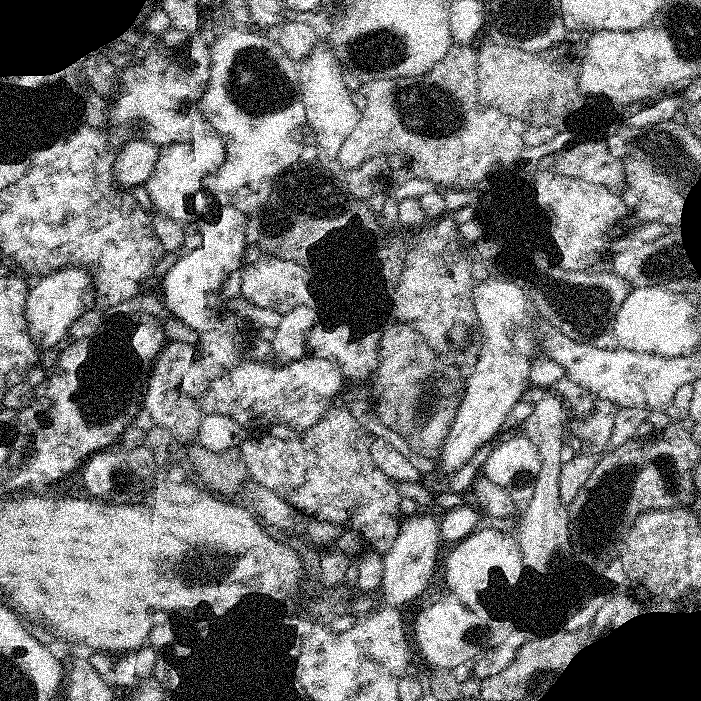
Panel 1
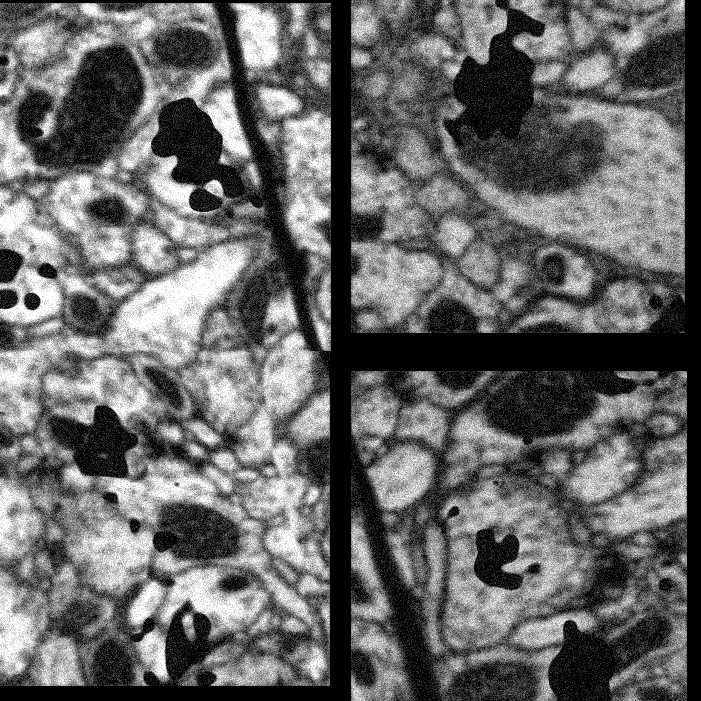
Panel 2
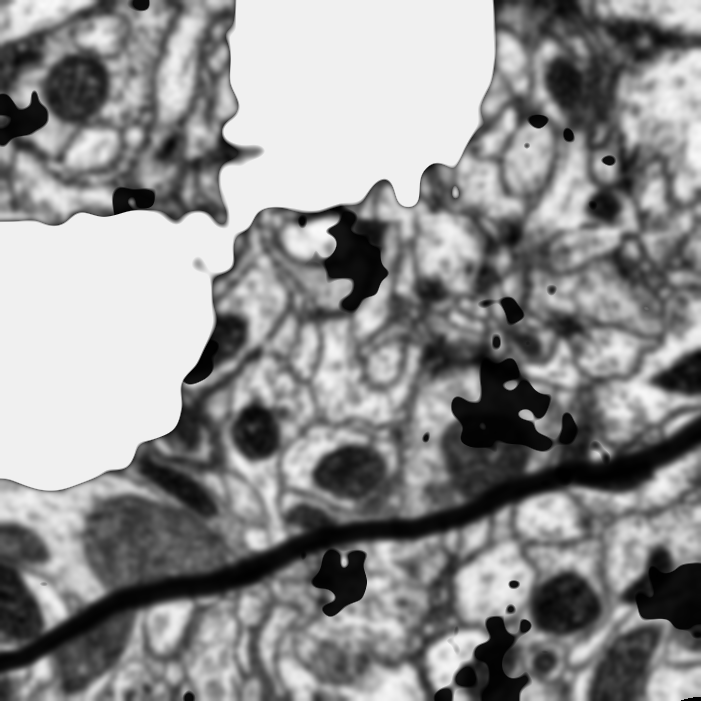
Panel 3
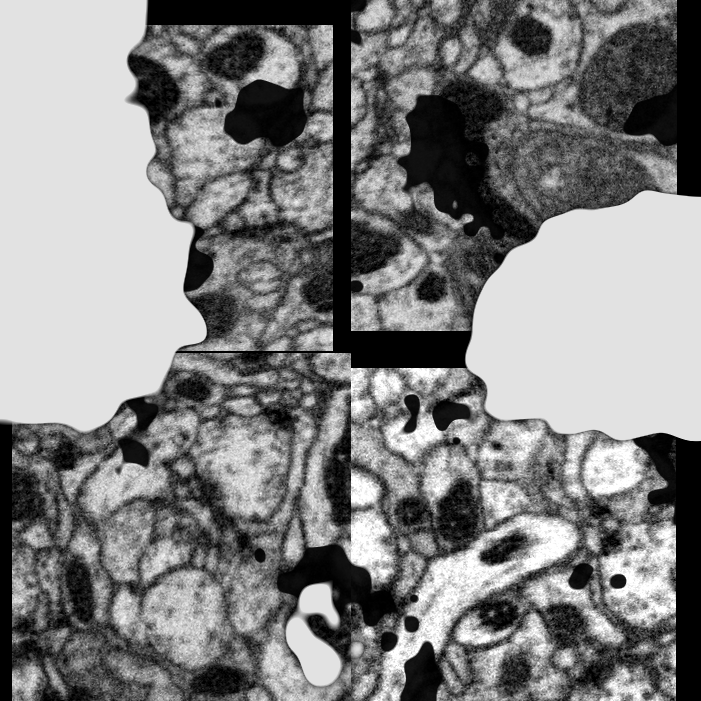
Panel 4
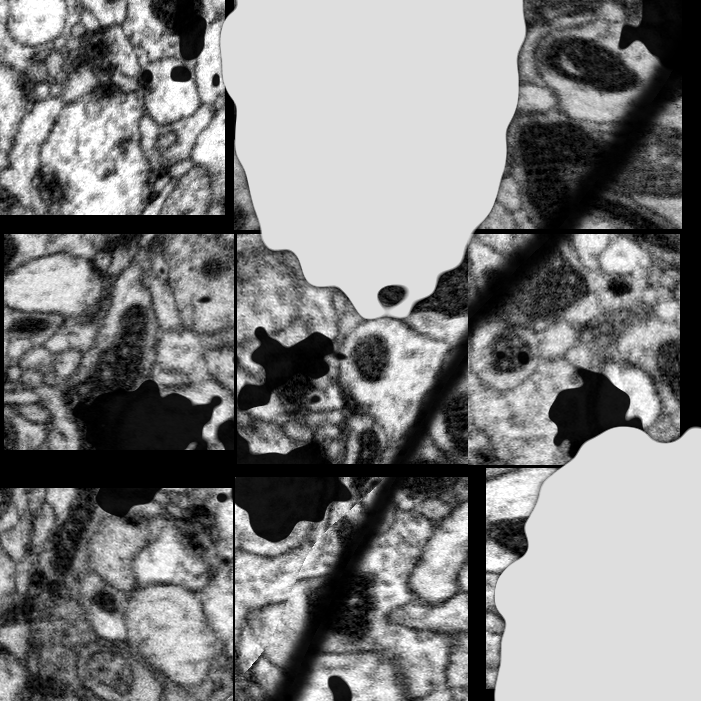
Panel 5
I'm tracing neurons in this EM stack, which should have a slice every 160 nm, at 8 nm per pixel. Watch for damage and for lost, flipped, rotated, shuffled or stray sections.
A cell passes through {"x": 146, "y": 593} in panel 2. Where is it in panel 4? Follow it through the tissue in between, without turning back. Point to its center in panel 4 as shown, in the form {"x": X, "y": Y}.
{"x": 160, "y": 556}

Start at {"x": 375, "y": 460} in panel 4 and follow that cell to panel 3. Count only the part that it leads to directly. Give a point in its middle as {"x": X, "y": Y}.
{"x": 340, "y": 287}

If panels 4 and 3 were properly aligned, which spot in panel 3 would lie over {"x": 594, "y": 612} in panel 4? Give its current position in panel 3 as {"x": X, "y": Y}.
{"x": 6, "y": 177}

